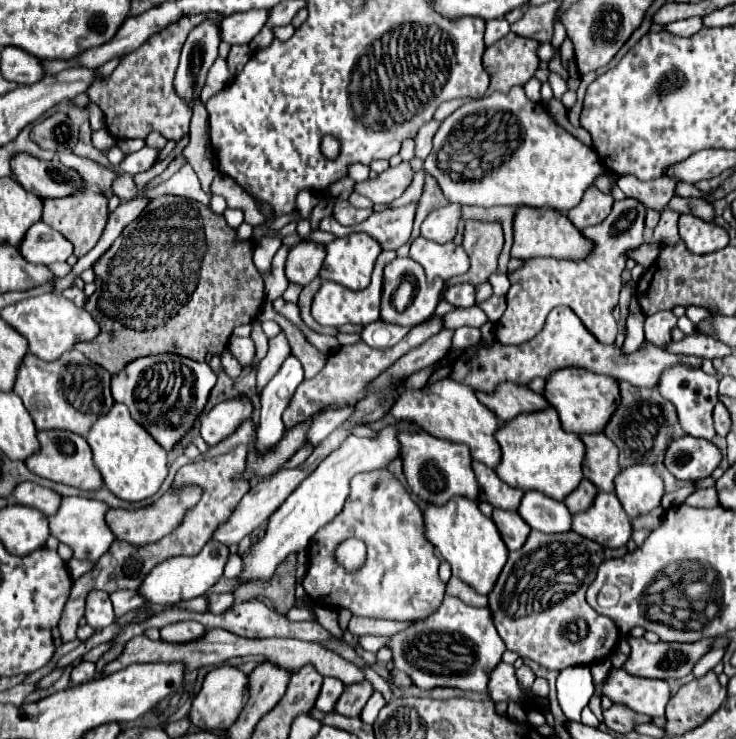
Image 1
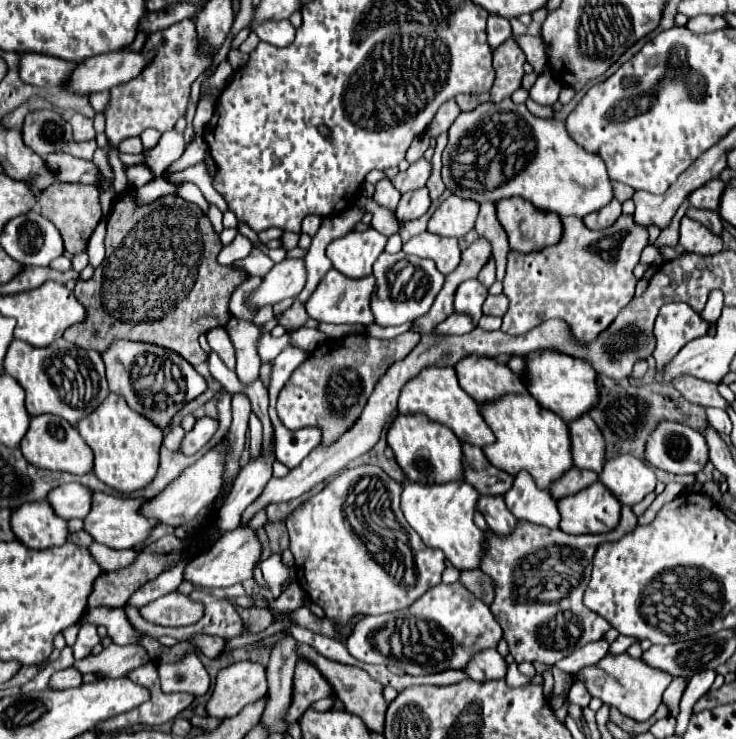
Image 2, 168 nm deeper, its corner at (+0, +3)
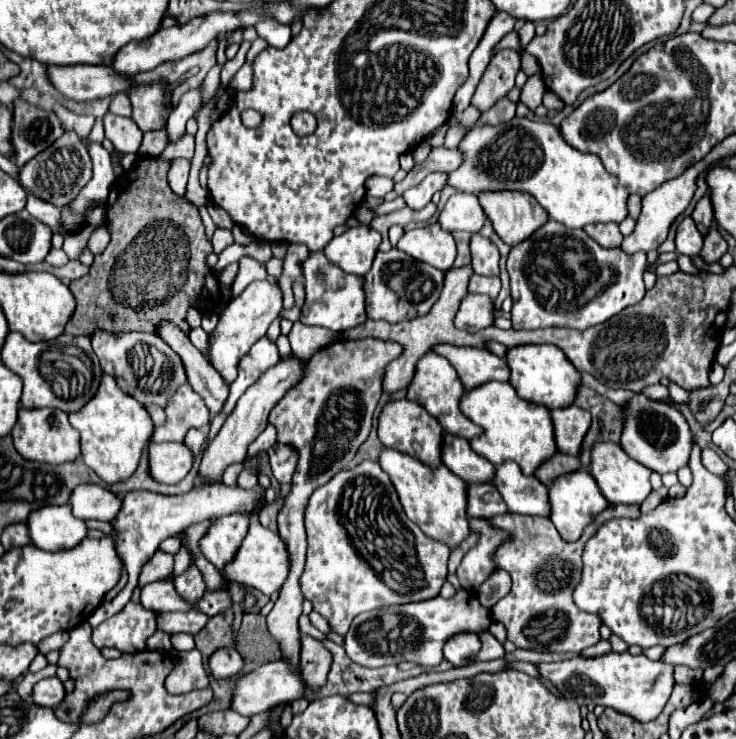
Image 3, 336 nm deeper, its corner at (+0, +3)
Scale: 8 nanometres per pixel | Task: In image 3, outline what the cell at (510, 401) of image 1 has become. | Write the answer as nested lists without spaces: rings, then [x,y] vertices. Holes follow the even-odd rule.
[[[443,343],[437,345],[433,351],[443,355],[455,367],[465,391],[481,387],[489,381],[509,381],[511,377],[507,361],[487,349],[455,347]]]

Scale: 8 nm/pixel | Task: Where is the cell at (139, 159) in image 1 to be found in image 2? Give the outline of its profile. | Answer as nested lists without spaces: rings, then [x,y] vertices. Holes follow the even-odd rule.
[[[165,131],[157,143],[157,147],[153,147],[151,151],[145,151],[145,165],[151,167],[151,171],[161,177],[161,173],[173,163],[177,161],[185,151],[185,139],[183,133],[173,131]]]

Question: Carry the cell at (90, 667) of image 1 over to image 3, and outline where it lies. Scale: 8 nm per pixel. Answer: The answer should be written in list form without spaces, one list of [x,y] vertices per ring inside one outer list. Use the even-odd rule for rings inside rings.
[[[55,675],[55,677],[47,677],[43,681],[39,681],[33,687],[33,701],[39,705],[47,705],[47,707],[57,707],[63,699],[65,699],[65,687],[63,681]]]

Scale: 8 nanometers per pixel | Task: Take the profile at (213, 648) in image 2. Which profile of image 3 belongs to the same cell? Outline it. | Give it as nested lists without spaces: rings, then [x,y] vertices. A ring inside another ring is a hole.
[[[223,647],[209,657],[209,667],[215,679],[225,679],[231,675],[239,675],[239,671],[243,669],[243,659],[235,647]]]

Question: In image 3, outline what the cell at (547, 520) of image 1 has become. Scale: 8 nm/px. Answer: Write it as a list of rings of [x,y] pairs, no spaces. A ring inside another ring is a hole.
[[[507,461],[497,467],[495,487],[499,489],[503,501],[511,513],[519,515],[551,515],[549,489],[535,477],[525,477],[519,465]]]

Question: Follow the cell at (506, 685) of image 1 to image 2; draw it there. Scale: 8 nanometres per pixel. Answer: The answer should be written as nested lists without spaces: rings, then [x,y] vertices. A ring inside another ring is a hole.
[[[483,649],[471,657],[463,671],[475,681],[503,679],[507,673],[507,663],[495,649]]]

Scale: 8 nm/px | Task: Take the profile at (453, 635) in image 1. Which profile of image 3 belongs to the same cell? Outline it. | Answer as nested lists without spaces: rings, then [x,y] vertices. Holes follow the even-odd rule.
[[[459,589],[451,599],[437,595],[435,599],[427,599],[423,603],[389,605],[357,615],[351,623],[349,633],[345,635],[345,651],[357,665],[363,667],[385,667],[391,663],[413,661],[419,667],[431,669],[445,661],[443,643],[447,643],[451,635],[467,631],[479,635],[487,631],[489,625],[489,609],[479,603],[477,593]]]

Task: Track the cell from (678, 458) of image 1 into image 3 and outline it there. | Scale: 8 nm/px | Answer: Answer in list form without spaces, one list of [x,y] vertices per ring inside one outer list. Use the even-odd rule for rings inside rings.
[[[639,393],[629,403],[625,403],[625,429],[621,435],[621,447],[641,465],[649,467],[659,475],[665,475],[677,473],[679,469],[689,465],[693,435],[685,417],[675,407],[653,401]]]

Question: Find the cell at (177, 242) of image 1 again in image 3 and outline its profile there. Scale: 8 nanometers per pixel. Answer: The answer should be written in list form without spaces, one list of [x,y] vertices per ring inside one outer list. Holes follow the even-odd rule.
[[[143,157],[137,167],[125,171],[113,181],[107,197],[107,229],[111,241],[107,249],[95,257],[89,273],[77,281],[71,281],[71,293],[77,299],[77,309],[69,323],[65,325],[67,335],[93,335],[97,329],[111,333],[123,331],[149,331],[155,333],[155,323],[175,323],[183,327],[189,335],[191,327],[187,323],[187,311],[199,309],[201,313],[211,313],[221,303],[221,287],[213,269],[207,265],[207,255],[213,253],[211,241],[205,237],[205,227],[195,205],[179,197],[167,185],[169,163],[161,159]]]

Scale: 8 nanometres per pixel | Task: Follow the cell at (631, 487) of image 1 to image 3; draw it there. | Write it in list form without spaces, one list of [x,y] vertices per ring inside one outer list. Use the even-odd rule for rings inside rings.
[[[595,443],[593,455],[591,455],[591,475],[599,483],[599,489],[609,503],[627,503],[627,505],[637,503],[639,505],[651,493],[651,483],[649,483],[651,471],[645,465],[631,459],[621,449],[621,445],[615,445],[615,443]]]

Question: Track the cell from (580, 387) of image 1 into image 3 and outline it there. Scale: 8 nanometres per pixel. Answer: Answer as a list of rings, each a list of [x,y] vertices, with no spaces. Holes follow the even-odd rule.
[[[519,345],[507,351],[507,365],[511,369],[511,385],[519,397],[547,409],[573,405],[575,387],[581,387],[581,373],[555,345]]]

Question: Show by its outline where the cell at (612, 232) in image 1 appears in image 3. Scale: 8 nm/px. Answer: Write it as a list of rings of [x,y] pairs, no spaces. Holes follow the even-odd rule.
[[[549,219],[541,229],[537,229],[527,241],[519,243],[517,247],[511,249],[509,259],[507,259],[507,271],[511,277],[511,297],[513,297],[513,315],[511,315],[511,323],[513,329],[539,329],[539,327],[573,327],[573,329],[589,329],[593,325],[605,323],[607,319],[611,319],[613,315],[617,315],[619,311],[623,311],[629,305],[639,303],[645,297],[645,283],[643,283],[643,271],[647,265],[647,255],[643,251],[637,251],[635,255],[627,255],[621,247],[599,247],[599,243],[595,243],[595,239],[591,239],[589,235],[585,235],[583,229],[565,229],[563,223],[555,223],[553,219]]]

